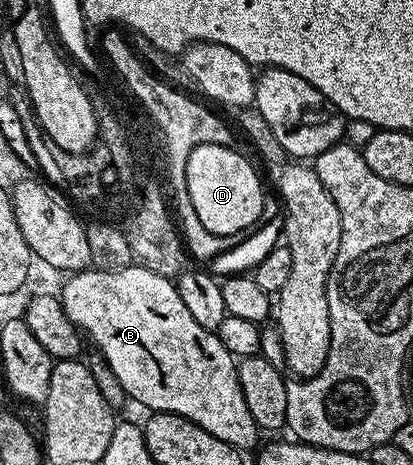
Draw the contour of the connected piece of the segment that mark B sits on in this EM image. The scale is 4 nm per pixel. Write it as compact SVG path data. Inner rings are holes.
M138 265L123 266L115 271L76 271L68 279L71 280L61 290L65 313L76 329L95 342L92 344L103 354L103 359L109 361L109 369L113 369L117 381L121 381L128 400L135 402L136 399L151 413L185 417L236 449L251 447L261 438L259 426L253 421L253 413L249 413L249 405L245 405L241 393L235 356L221 345L216 332L197 325L172 280Z

